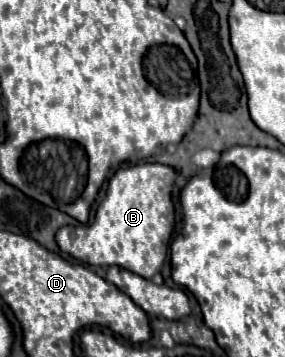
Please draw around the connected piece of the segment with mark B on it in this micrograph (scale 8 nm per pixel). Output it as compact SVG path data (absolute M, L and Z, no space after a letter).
M142 163L118 169L110 183L104 201L96 211L96 219L88 225L66 225L56 233L58 247L86 265L118 265L144 279L152 279L168 251L174 231L172 191L178 169L162 163Z

